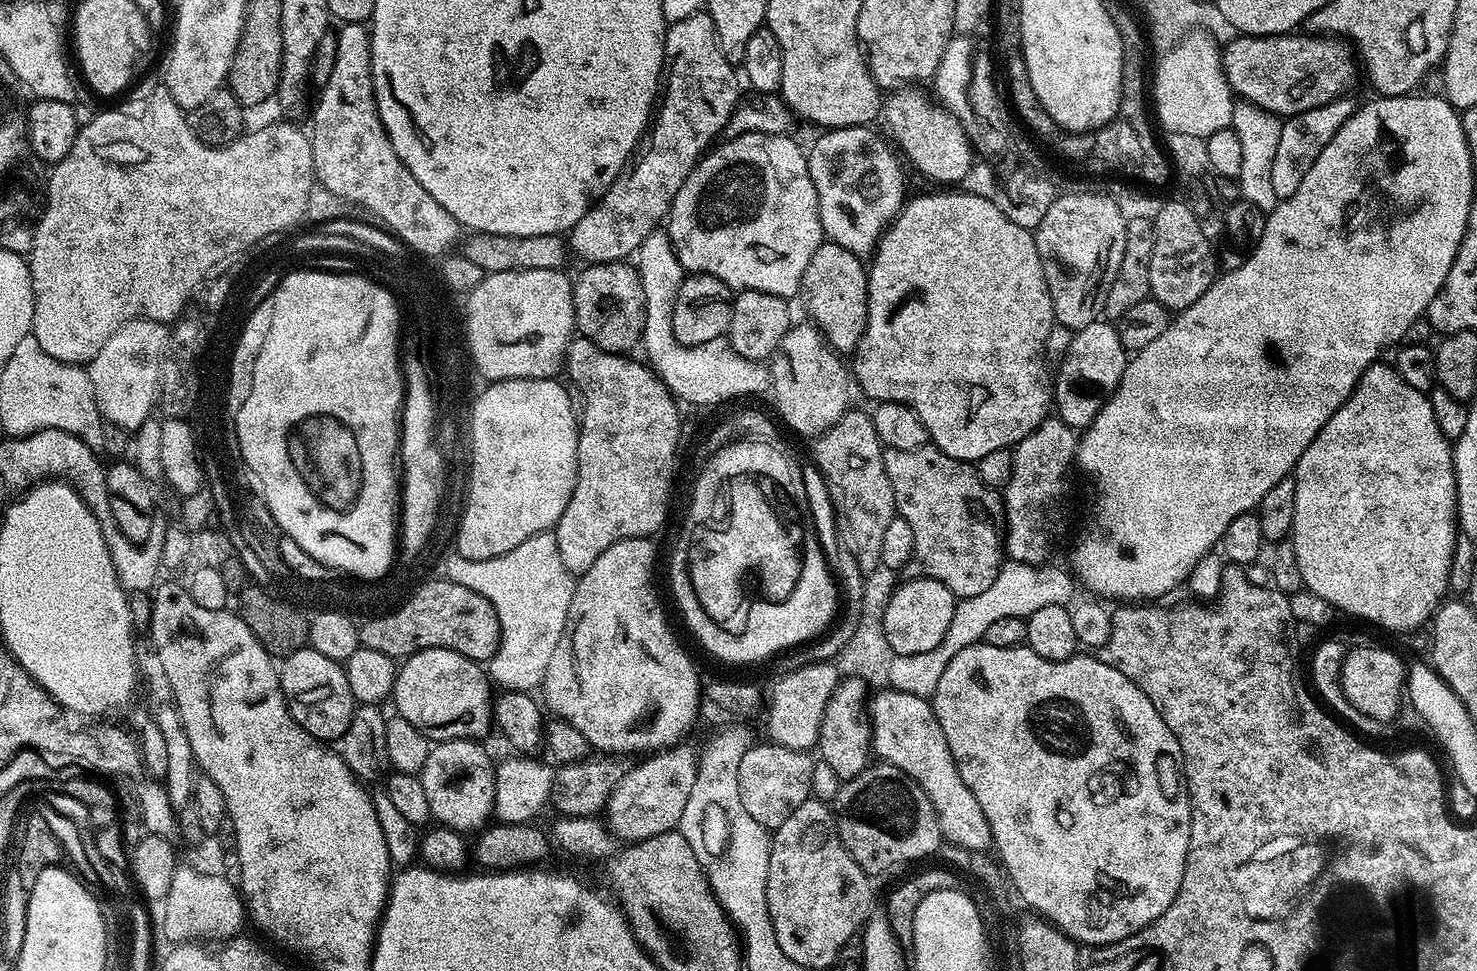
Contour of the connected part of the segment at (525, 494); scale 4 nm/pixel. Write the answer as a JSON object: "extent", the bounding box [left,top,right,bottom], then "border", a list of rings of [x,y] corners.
{"extent":[455,379,578,560],"border":[[[559,379],[551,380],[497,380],[487,385],[488,389],[472,404],[472,477],[468,480],[468,492],[463,501],[462,515],[455,529],[455,551],[471,560],[498,558],[498,554],[506,554],[514,550],[514,546],[522,546],[526,538],[536,536],[539,532],[555,529],[562,518],[562,510],[566,510],[566,502],[576,485],[576,438],[578,435],[578,412],[572,409],[572,400],[566,389],[560,385]]]}

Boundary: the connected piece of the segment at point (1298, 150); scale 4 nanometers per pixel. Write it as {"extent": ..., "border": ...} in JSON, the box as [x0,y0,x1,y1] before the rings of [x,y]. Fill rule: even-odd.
{"extent":[1270,95,1357,201],"border":[[[1351,95],[1339,96],[1336,100],[1326,102],[1326,106],[1314,106],[1314,110],[1300,112],[1296,116],[1287,117],[1282,123],[1282,138],[1278,138],[1278,151],[1274,153],[1274,167],[1270,170],[1270,179],[1274,185],[1277,201],[1290,198],[1298,186],[1310,174],[1310,166],[1318,162],[1318,154],[1326,150],[1326,142],[1342,130],[1342,126],[1356,113],[1357,101],[1351,100]]]}

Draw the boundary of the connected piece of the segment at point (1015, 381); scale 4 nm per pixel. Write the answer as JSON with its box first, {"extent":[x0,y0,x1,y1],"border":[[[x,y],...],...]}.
{"extent":[850,190,1054,462],"border":[[[936,190],[924,192],[907,201],[895,220],[884,229],[884,235],[876,244],[876,250],[867,265],[868,274],[868,321],[860,344],[850,360],[850,372],[860,383],[860,388],[872,402],[898,402],[910,406],[914,414],[926,426],[929,441],[941,448],[950,458],[975,462],[986,458],[990,450],[1012,448],[1026,438],[1042,422],[1049,419],[1054,408],[1054,380],[1046,363],[1044,347],[1046,334],[1050,334],[1054,323],[1052,299],[1046,286],[1042,258],[1038,254],[1035,235],[1029,229],[1010,222],[994,202],[978,198],[963,190]]]}

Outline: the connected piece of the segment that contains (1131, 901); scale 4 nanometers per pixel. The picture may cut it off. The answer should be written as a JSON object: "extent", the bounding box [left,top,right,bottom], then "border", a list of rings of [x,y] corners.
{"extent":[930,642,1192,948],"border":[[[981,642],[966,646],[966,650],[961,650],[959,654],[954,654],[954,658],[950,658],[950,666],[946,666],[946,671],[942,673],[942,678],[938,681],[938,690],[934,690],[930,703],[934,714],[938,718],[938,726],[942,726],[942,734],[946,734],[946,746],[958,766],[958,774],[962,774],[962,782],[966,782],[966,786],[970,786],[970,794],[974,794],[974,798],[978,798],[978,806],[982,806],[982,814],[986,814],[986,822],[990,822],[995,855],[998,857],[1007,879],[1012,879],[1012,884],[1016,887],[1015,895],[1024,904],[1028,903],[1032,907],[1031,911],[1033,913],[1039,914],[1048,923],[1055,926],[1058,931],[1066,933],[1068,937],[1076,941],[1077,945],[1084,946],[1084,944],[1088,944],[1087,946],[1092,948],[1103,948],[1105,944],[1121,943],[1128,936],[1133,936],[1134,933],[1142,931],[1147,924],[1155,922],[1171,906],[1180,889],[1182,874],[1188,857],[1190,834],[1192,833],[1190,800],[1181,791],[1182,784],[1178,779],[1182,772],[1182,757],[1176,735],[1172,733],[1170,726],[1166,726],[1166,722],[1160,717],[1160,712],[1154,706],[1154,702],[1150,702],[1150,698],[1146,698],[1146,694],[1142,694],[1142,690],[1138,686],[1134,686],[1134,682],[1130,682],[1130,678],[1126,678],[1126,674],[1114,670],[1114,666],[1102,662],[1095,655],[1083,656],[1083,654],[1077,654],[1071,656],[1068,660],[1047,660],[1038,654],[1034,654],[1034,650],[1027,646],[1007,648],[1006,646],[992,646]]]}

